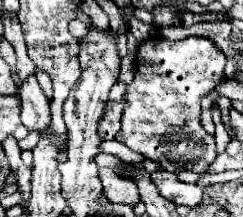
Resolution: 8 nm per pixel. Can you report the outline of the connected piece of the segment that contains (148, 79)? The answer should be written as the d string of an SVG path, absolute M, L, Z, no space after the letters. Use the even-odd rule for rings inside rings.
M154 36L142 42L136 54L136 76L126 90L122 128L116 140L156 162L160 170L172 174L180 170L206 172L216 160L216 142L200 124L200 96L220 84L224 66L224 52L204 36L188 36L178 42Z

